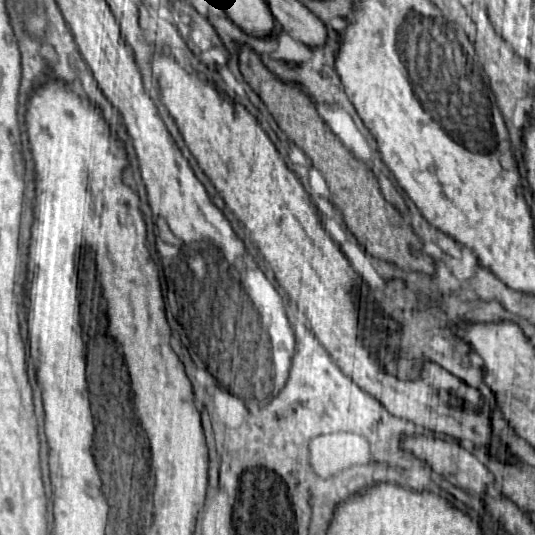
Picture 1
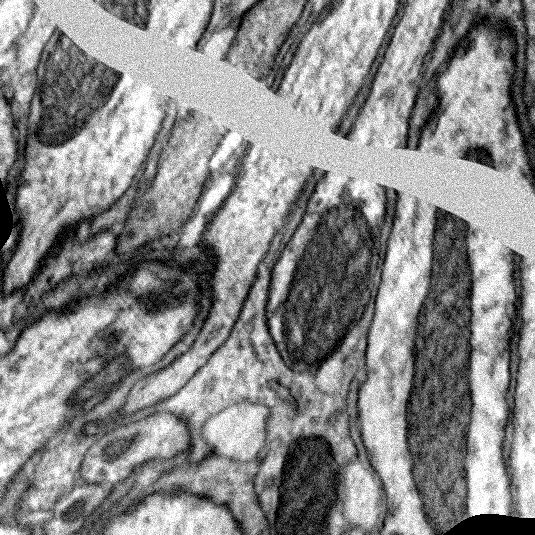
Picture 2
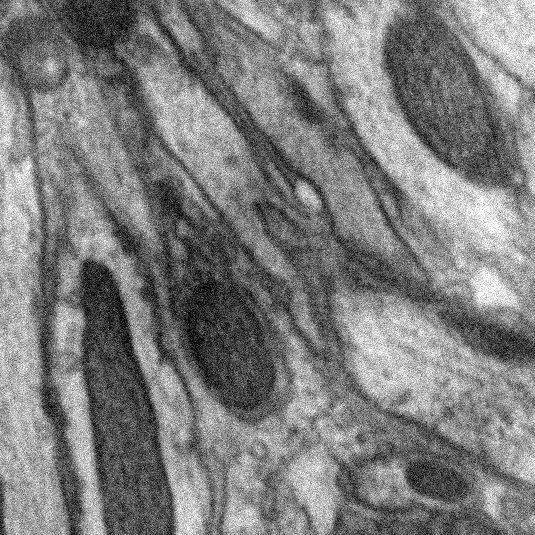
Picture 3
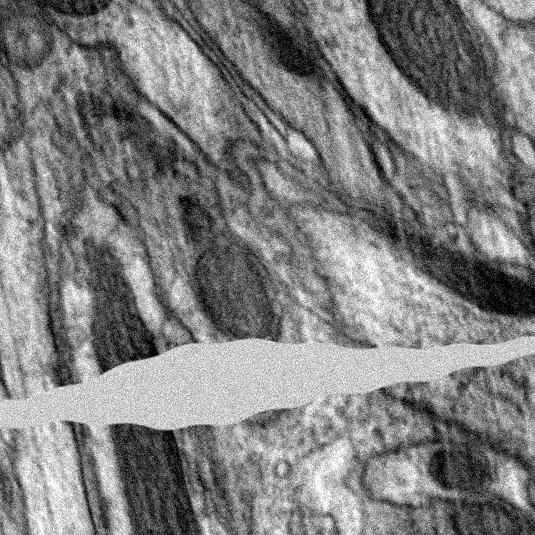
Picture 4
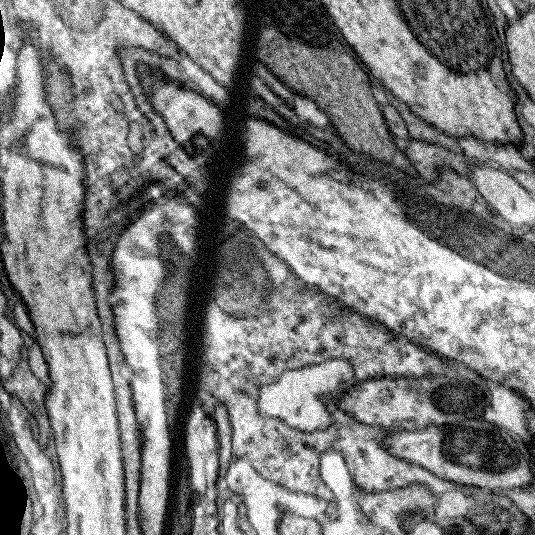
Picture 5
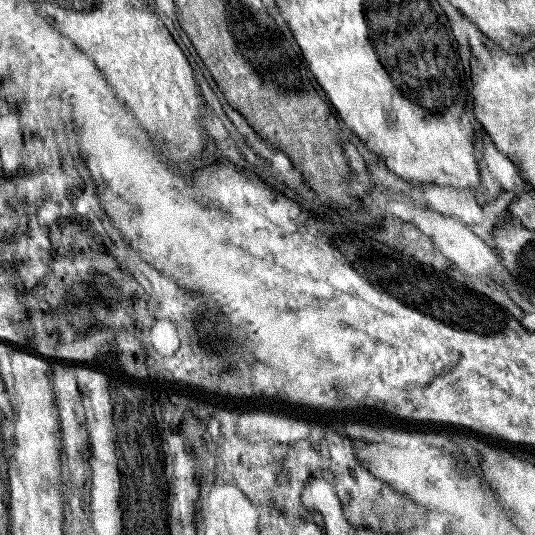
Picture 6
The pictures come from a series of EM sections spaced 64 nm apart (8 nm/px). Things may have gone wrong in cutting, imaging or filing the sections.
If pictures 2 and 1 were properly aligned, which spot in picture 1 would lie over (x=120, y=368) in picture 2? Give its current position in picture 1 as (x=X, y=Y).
(x=434, y=376)

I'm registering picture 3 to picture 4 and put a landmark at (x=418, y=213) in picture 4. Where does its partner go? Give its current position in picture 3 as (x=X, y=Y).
(x=418, y=257)

